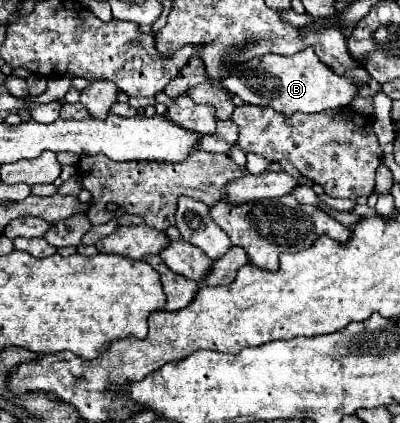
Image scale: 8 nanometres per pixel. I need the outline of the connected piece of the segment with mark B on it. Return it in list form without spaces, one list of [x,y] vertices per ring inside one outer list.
[[[307,47],[295,55],[277,55],[277,53],[267,53],[263,57],[257,57],[257,59],[249,59],[237,67],[233,67],[229,71],[229,75],[225,75],[221,79],[223,87],[233,91],[235,95],[239,95],[245,103],[251,103],[251,105],[269,105],[271,109],[281,109],[281,113],[285,115],[291,115],[295,111],[301,111],[301,113],[319,113],[323,109],[337,109],[337,107],[345,107],[353,101],[355,93],[357,93],[357,87],[353,85],[353,81],[349,81],[347,77],[341,77],[337,75],[331,67],[327,67],[323,61],[317,59],[313,47]]]

